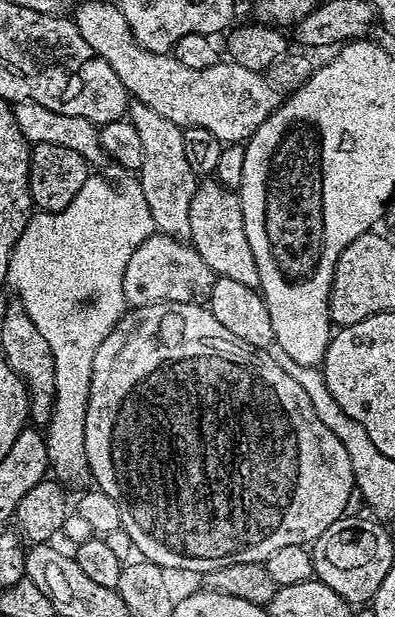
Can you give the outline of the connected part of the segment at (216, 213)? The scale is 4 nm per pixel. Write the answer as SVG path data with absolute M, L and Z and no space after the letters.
M208 178L199 183L189 212L190 242L200 252L201 259L219 277L237 280L256 288L259 272L255 256L249 247L248 236L244 231L244 218L241 197L233 190L222 186L217 180Z

